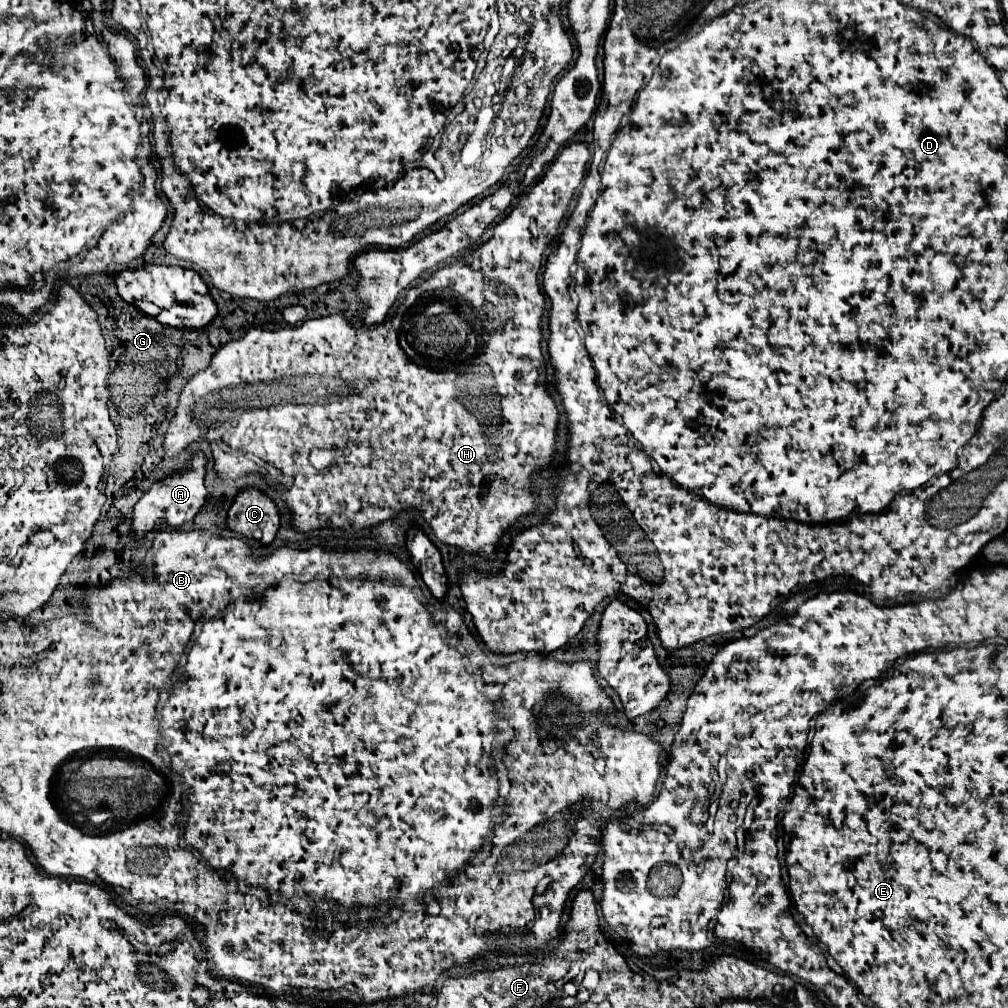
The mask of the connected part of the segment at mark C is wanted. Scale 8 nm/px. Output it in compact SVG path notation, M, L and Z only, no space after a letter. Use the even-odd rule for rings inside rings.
M248 487L236 495L226 523L232 531L238 531L248 539L260 539L268 545L278 533L280 513L276 503L264 491Z

